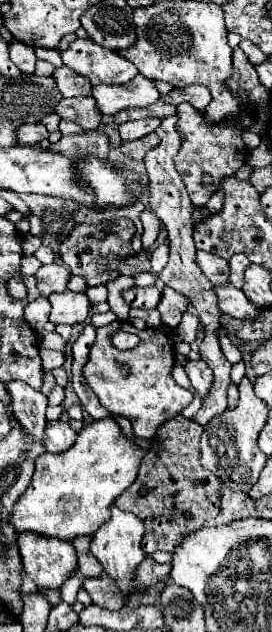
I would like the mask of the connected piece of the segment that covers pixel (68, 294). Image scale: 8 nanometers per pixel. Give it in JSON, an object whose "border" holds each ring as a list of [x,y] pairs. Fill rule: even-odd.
{"border":[[[63,291],[63,293],[53,293],[49,295],[49,301],[53,305],[49,321],[53,325],[77,325],[83,323],[89,315],[89,299],[85,293],[73,293],[73,291]]]}

